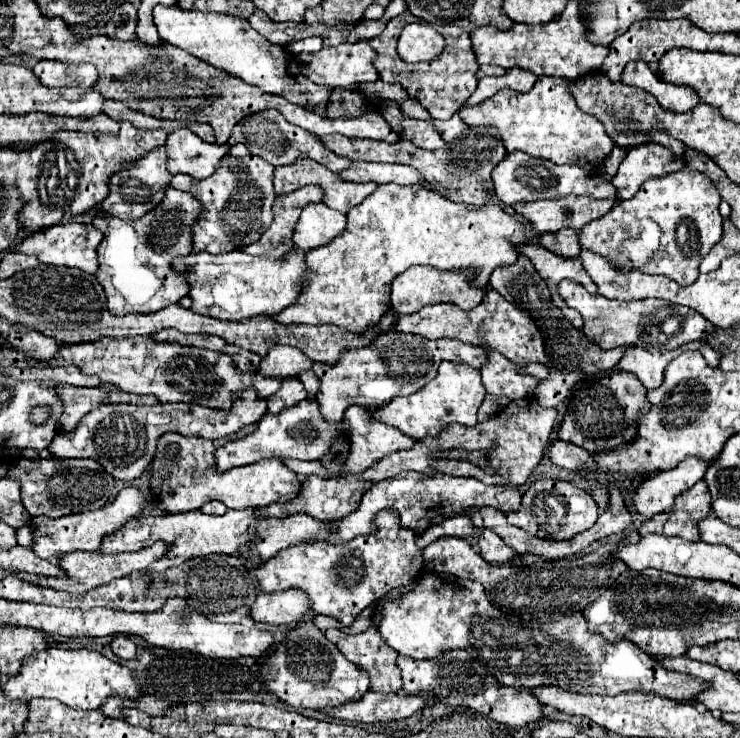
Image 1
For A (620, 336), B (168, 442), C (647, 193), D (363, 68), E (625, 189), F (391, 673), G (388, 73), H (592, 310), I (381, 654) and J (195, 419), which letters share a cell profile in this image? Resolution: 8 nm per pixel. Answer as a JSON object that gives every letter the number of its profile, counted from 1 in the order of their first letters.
{"A":1,"B":2,"C":3,"D":4,"E":5,"F":6,"G":7,"H":1,"I":6,"J":8}

